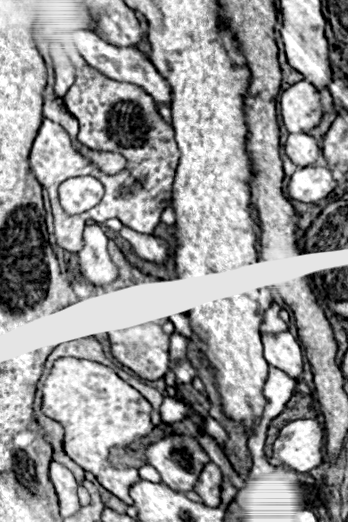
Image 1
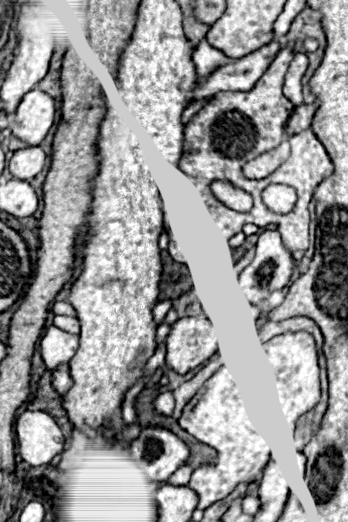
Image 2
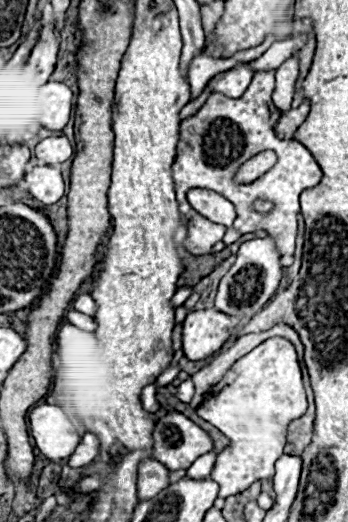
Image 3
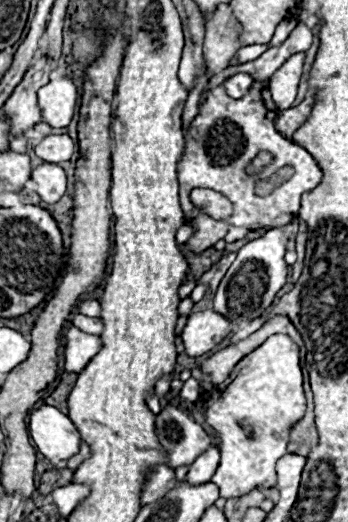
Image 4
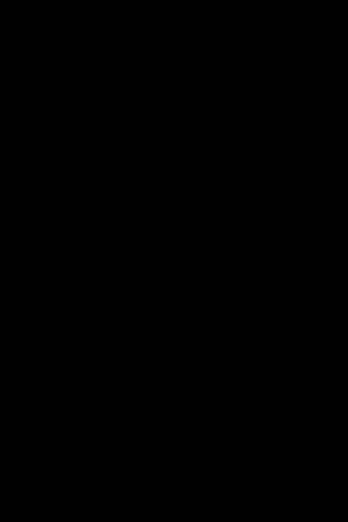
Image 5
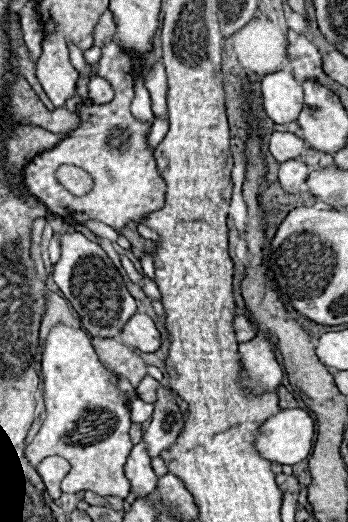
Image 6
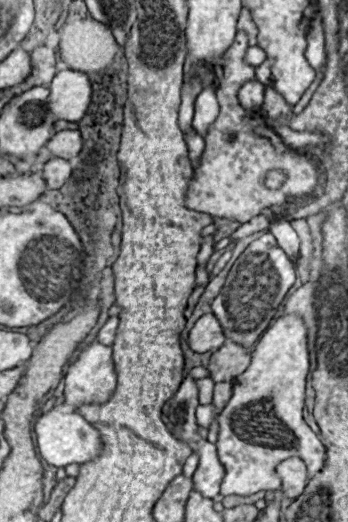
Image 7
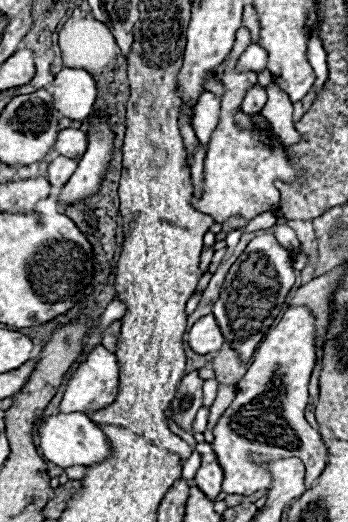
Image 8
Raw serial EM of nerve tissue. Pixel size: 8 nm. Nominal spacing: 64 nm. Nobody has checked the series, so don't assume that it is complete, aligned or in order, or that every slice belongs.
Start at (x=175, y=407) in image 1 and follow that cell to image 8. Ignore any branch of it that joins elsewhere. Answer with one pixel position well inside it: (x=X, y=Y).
(x=210, y=388)

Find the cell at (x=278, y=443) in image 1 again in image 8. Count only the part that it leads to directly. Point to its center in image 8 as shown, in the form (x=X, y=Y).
(x=66, y=439)

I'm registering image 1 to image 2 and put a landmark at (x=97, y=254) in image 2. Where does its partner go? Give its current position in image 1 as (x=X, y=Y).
(x=233, y=235)

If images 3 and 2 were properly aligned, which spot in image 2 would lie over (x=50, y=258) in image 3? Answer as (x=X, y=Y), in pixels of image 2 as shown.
(x=31, y=268)

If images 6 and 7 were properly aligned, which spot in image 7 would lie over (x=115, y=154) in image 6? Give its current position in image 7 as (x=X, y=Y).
(x=232, y=154)

